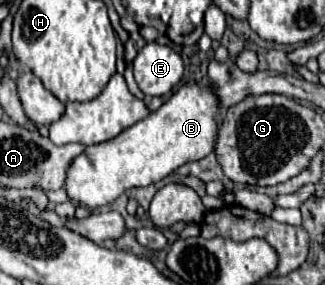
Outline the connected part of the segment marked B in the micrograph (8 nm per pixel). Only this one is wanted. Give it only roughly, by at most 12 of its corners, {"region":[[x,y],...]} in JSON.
{"region":[[185,83],[149,117],[87,147],[65,175],[91,209],[207,157],[211,87]]}

